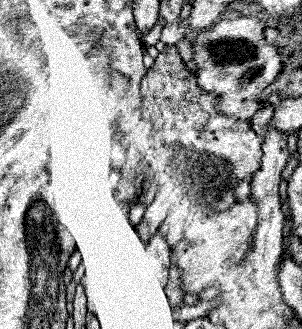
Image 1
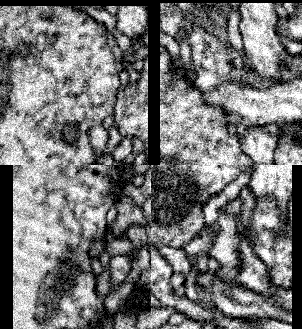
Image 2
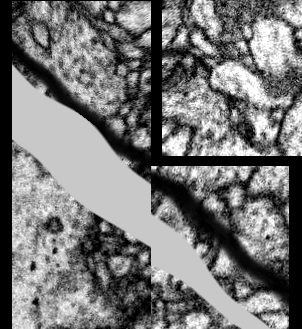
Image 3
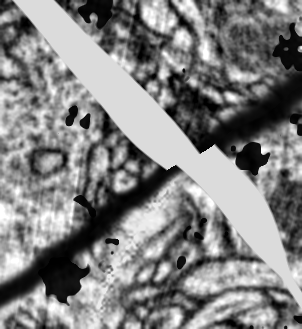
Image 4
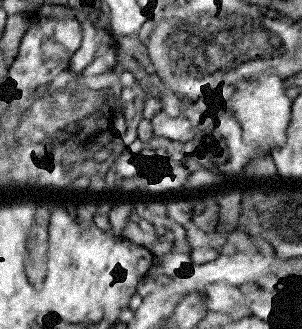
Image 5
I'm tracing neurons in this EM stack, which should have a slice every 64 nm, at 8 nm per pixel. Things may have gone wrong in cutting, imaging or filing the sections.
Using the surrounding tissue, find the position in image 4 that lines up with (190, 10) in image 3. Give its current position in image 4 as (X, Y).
(199, 50)

